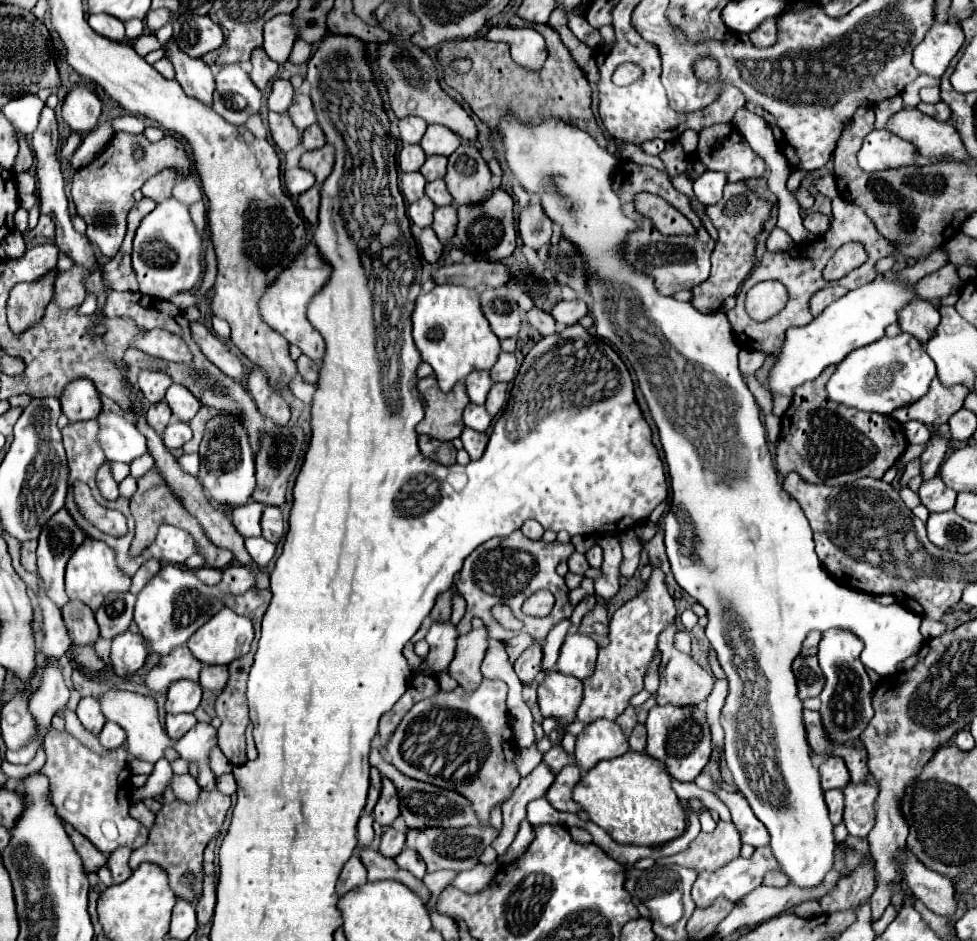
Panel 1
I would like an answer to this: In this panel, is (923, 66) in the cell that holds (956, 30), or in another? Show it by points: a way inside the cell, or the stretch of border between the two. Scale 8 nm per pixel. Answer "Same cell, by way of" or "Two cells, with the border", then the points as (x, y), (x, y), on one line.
Same cell, by way of (938, 47)

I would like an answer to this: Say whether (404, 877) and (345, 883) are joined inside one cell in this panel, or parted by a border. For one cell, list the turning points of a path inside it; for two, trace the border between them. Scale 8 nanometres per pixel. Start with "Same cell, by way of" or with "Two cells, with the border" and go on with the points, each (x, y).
Two cells, with the border (357, 852), (360, 856), (360, 859), (362, 860), (362, 863), (366, 866), (368, 881)

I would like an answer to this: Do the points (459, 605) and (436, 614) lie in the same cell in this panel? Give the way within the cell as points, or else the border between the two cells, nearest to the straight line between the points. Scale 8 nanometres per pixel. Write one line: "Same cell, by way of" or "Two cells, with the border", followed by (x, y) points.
Two cells, with the border (450, 620), (452, 612), (451, 598), (453, 594)

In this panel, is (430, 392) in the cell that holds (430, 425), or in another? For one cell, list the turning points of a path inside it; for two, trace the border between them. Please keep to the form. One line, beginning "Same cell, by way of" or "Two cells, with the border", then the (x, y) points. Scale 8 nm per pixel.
Same cell, by way of (432, 409)

